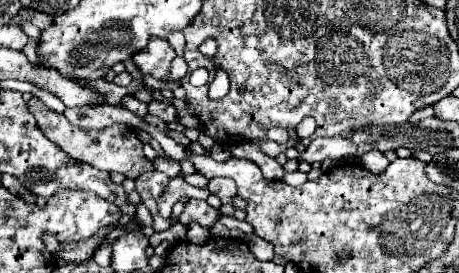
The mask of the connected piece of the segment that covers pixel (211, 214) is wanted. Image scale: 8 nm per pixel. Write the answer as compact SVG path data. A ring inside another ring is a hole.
M192 198L192 200L186 202L184 214L180 216L180 220L182 220L184 224L190 224L190 208L192 208L192 220L198 222L200 226L212 230L214 222L216 222L216 218L218 218L218 210L212 208L206 200L196 200L196 198ZM206 224L210 224L210 226L206 226Z

